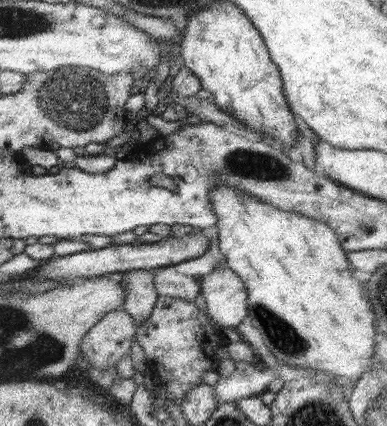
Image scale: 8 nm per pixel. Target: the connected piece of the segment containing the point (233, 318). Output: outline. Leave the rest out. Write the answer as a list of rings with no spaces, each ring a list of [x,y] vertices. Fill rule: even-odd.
[[[220,265],[197,280],[205,299],[206,312],[221,330],[233,329],[243,322],[245,310],[248,310],[248,294],[245,294],[245,284],[233,270]]]

